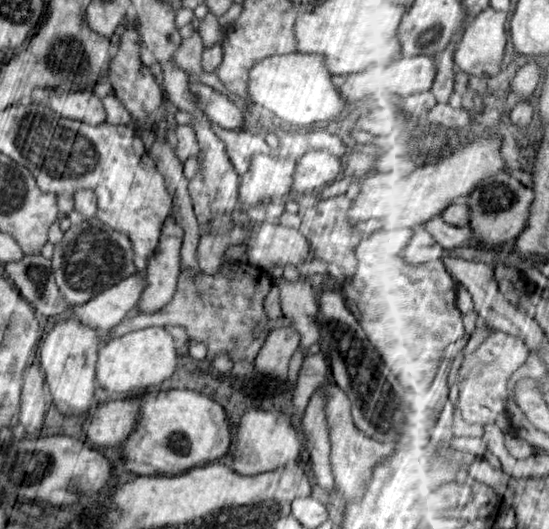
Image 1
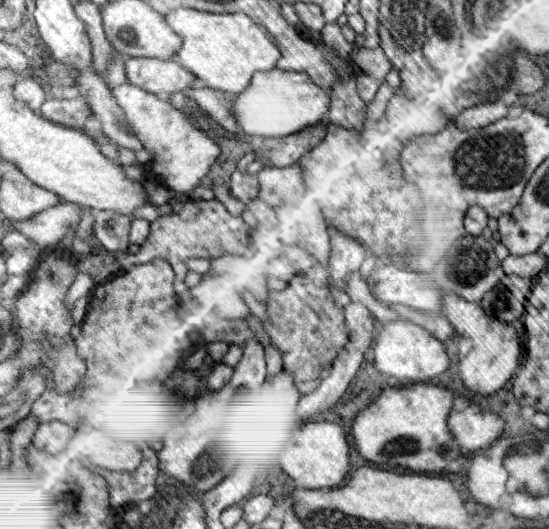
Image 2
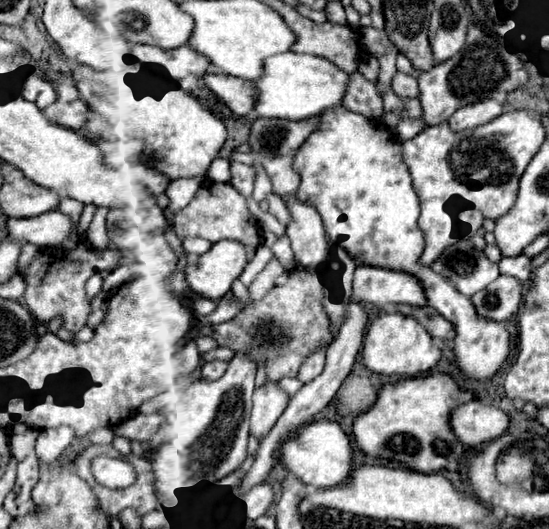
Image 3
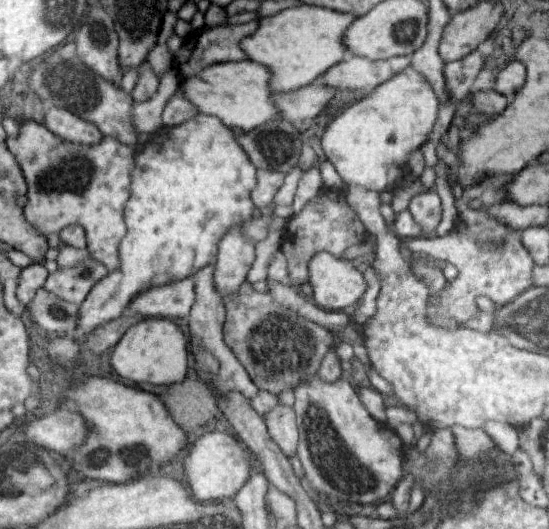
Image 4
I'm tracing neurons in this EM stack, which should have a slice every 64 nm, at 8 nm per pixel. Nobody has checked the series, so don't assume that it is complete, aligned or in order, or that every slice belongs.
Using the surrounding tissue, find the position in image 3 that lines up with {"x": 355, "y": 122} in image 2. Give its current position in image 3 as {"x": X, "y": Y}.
{"x": 359, "y": 106}

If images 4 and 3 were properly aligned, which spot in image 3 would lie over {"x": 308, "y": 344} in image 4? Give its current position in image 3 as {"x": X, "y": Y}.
{"x": 239, "y": 335}

